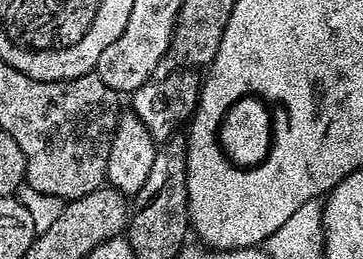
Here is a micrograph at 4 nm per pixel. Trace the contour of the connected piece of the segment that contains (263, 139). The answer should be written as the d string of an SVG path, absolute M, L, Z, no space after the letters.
M247 89L247 93L239 93L239 97L224 107L219 125L215 125L215 149L219 149L219 157L223 157L235 173L255 173L276 154L274 140L278 131L277 102L267 97L267 93L259 93L259 89Z

